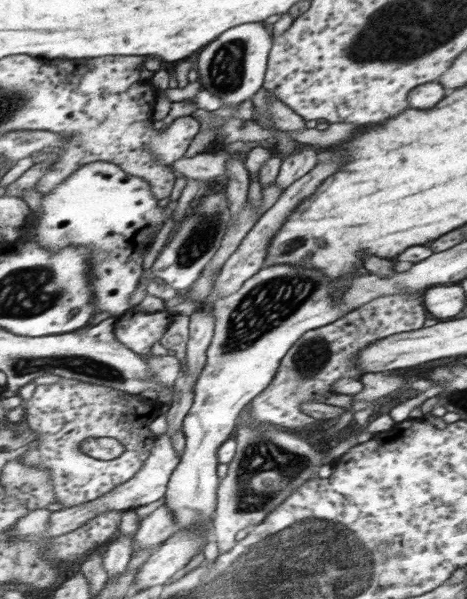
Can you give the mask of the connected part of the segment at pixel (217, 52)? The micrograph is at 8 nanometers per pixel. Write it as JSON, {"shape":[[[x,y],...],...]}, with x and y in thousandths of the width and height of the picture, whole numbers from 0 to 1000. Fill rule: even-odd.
{"shape":[[[529,38],[482,50],[460,68],[448,70],[422,90],[418,112],[430,149],[465,160],[478,180],[507,184],[514,170],[537,165],[563,145],[574,95],[582,83],[582,60],[559,38]]]}

